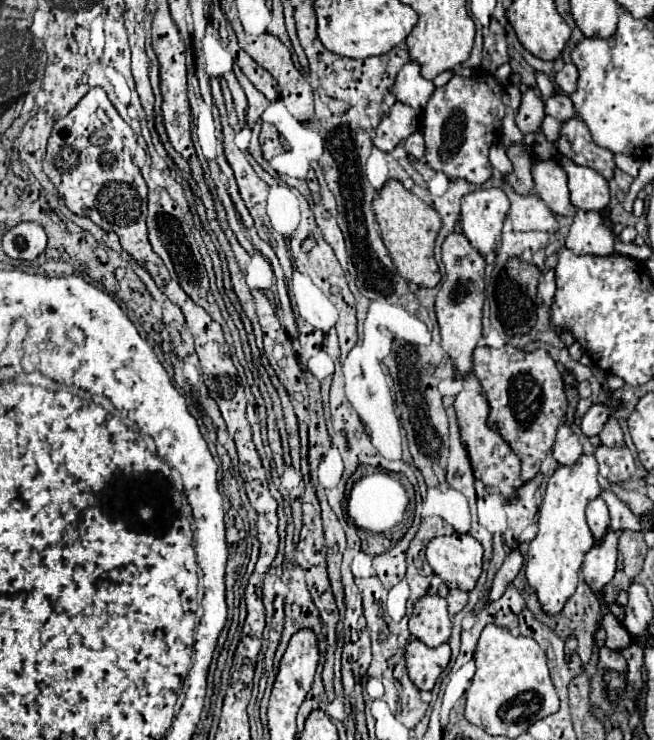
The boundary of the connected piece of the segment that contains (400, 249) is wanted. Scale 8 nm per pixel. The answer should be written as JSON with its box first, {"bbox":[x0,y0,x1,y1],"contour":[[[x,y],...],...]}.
{"bbox":[372,179,442,287],"contour":[[[396,179],[386,181],[386,185],[376,193],[372,209],[382,231],[382,241],[394,261],[396,271],[410,283],[436,287],[440,281],[440,273],[432,249],[442,225],[440,215],[428,203],[418,199],[412,191],[404,189],[404,185]]]}

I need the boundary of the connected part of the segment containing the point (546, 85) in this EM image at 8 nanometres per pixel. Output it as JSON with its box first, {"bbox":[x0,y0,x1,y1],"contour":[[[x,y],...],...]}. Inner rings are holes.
{"bbox":[536,71,554,97],"contour":[[[536,71],[536,81],[538,81],[538,89],[540,89],[542,97],[554,93],[554,85],[552,85],[552,81],[550,81],[548,75],[544,75],[542,71]]]}

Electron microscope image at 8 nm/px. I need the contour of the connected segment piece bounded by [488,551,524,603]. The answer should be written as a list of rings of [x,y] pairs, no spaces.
[[[512,551],[506,557],[502,569],[494,577],[494,583],[492,583],[492,589],[490,589],[490,595],[488,595],[488,603],[494,603],[504,595],[506,587],[516,579],[518,571],[522,569],[522,563],[524,563],[524,559],[522,559],[522,555],[518,551]]]

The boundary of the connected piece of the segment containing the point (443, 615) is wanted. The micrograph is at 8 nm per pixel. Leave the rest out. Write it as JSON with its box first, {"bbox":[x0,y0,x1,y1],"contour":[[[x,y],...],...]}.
{"bbox":[408,595,450,647],"contour":[[[424,595],[414,603],[414,611],[408,621],[414,639],[420,639],[428,647],[438,647],[450,637],[450,617],[446,611],[446,599],[440,595]]]}

